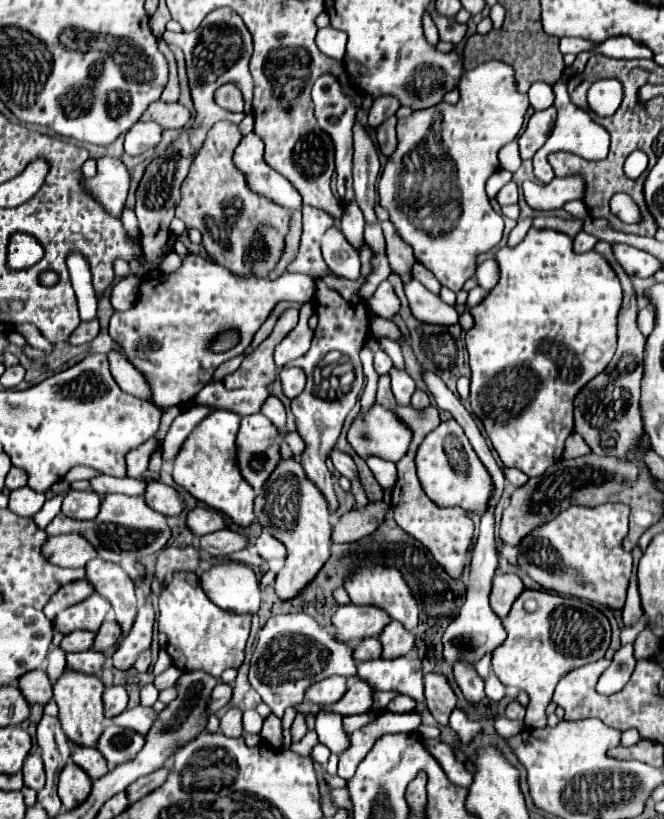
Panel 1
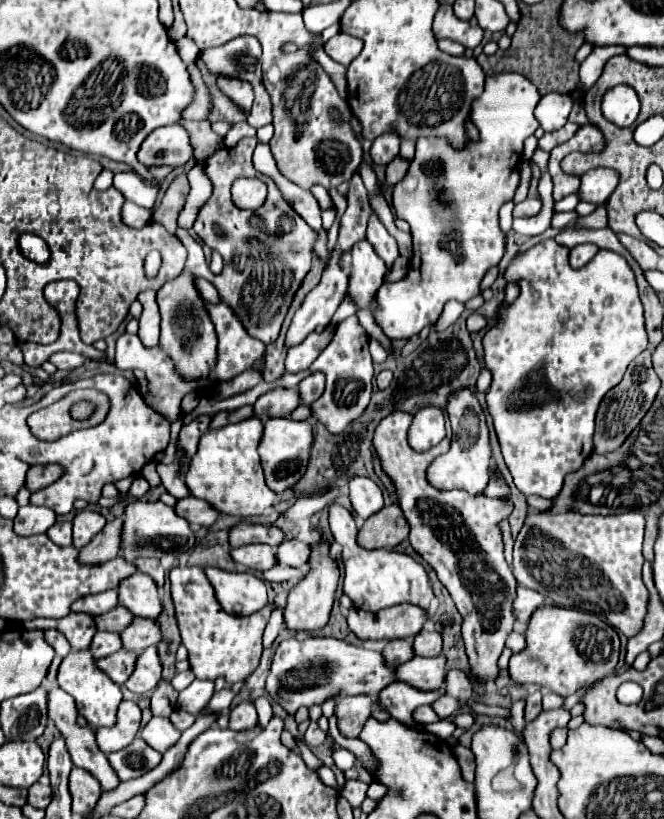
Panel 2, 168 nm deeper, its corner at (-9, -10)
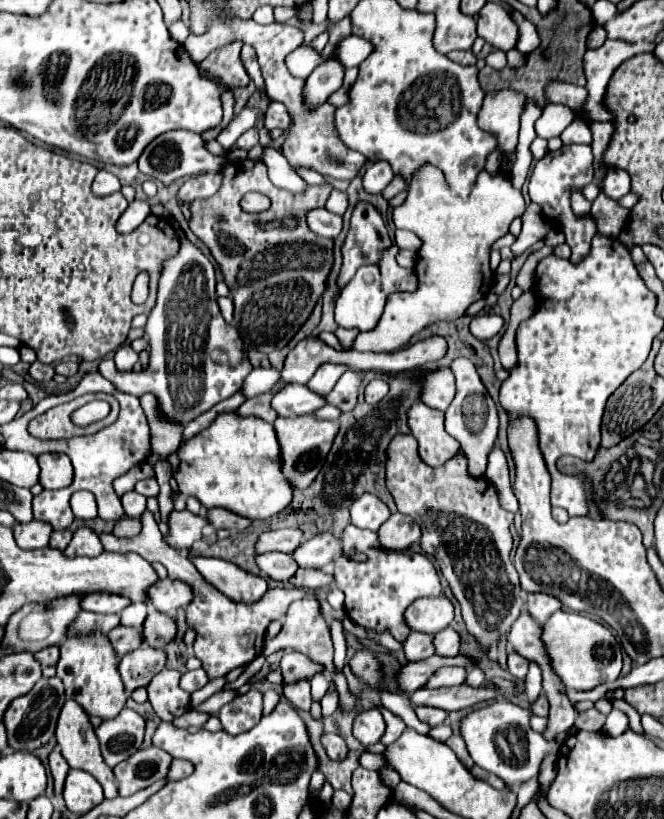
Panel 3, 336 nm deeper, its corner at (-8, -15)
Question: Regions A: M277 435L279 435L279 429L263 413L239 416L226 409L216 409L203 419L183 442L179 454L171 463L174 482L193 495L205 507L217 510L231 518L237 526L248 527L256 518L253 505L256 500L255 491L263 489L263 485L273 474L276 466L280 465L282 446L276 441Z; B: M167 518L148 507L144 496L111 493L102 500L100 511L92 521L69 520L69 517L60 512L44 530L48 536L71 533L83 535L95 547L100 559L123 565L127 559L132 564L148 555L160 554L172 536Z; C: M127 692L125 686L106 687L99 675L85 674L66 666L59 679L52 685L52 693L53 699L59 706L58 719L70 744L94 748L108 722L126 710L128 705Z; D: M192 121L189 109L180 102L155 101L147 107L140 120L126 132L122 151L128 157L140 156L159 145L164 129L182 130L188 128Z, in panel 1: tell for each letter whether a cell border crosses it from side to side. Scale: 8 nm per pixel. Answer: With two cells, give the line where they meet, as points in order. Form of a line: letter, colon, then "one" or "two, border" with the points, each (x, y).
A: two, border (242, 416), (235, 438), (238, 469), (240, 475), (255, 490)
B: one
C: two, border (106, 687), (101, 698), (104, 717), (108, 721)
D: two, border (139, 120), (153, 120), (164, 128)

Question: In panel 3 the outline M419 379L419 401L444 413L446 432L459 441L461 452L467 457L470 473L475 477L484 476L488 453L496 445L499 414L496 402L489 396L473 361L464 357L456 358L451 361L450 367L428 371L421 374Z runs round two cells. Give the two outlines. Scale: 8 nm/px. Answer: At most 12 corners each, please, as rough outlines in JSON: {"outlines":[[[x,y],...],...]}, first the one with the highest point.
{"outlines":[[[472,360],[451,361],[455,397],[444,413],[472,476],[496,445],[496,402]],[[450,367],[421,374],[419,401],[445,413],[456,393]]]}

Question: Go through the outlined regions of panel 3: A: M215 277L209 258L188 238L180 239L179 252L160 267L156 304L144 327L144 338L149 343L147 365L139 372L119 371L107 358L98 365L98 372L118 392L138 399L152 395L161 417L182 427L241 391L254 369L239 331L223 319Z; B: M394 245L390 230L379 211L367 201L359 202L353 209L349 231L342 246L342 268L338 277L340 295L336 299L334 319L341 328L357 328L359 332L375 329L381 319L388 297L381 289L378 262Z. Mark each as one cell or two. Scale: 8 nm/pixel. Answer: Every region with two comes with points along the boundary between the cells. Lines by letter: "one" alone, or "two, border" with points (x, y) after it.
A: one
B: two, border (376, 266), (374, 264), (363, 265), (341, 288)

